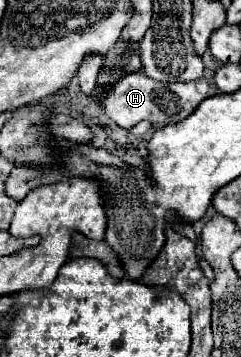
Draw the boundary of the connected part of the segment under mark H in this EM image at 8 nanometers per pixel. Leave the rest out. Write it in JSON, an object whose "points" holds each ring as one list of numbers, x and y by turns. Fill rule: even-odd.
{"points":[[134,71,130,75,120,77,100,95,100,107,122,129,132,129,142,119,148,119,154,125,168,125,186,119,198,107,200,101,216,93,218,89,214,87,214,83,206,79,198,79,190,83,160,83,146,77,142,71]]}

